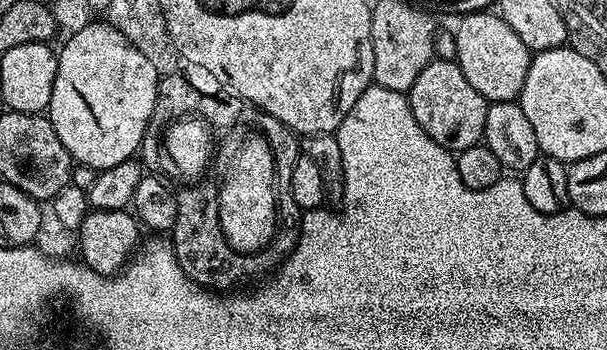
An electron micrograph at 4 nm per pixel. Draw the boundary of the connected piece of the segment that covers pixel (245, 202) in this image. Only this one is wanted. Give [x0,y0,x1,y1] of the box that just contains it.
[216,134,278,254]

